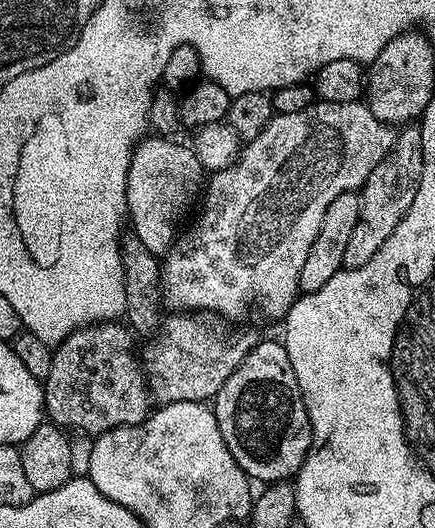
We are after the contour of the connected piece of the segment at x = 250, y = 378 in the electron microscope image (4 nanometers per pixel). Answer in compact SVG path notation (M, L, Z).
M279 339L264 340L245 351L244 361L214 398L214 411L230 454L253 481L264 480L265 485L291 481L312 449L308 411Z

